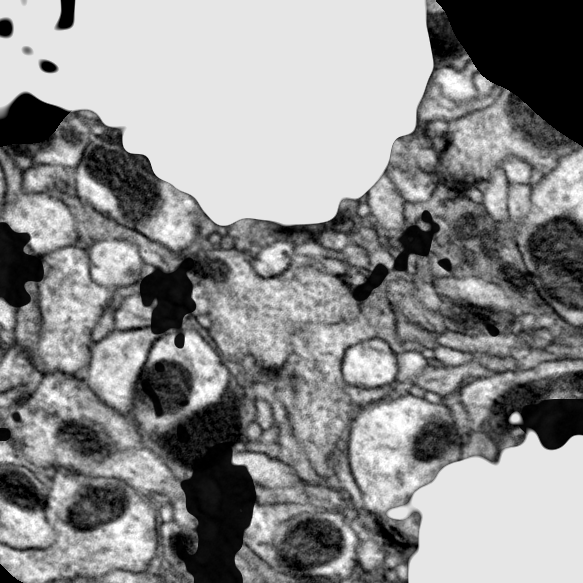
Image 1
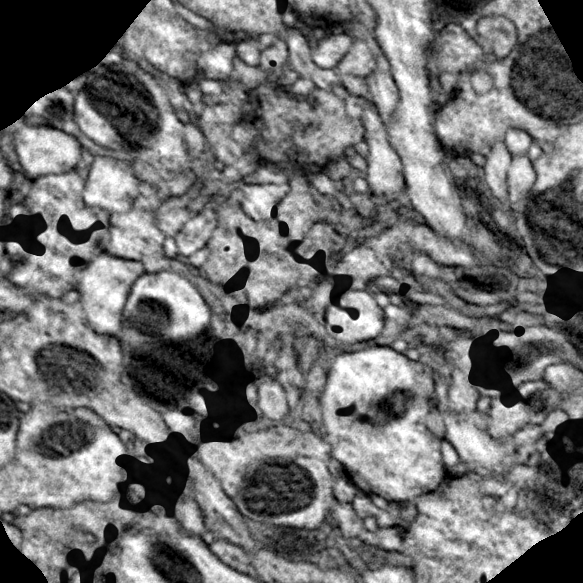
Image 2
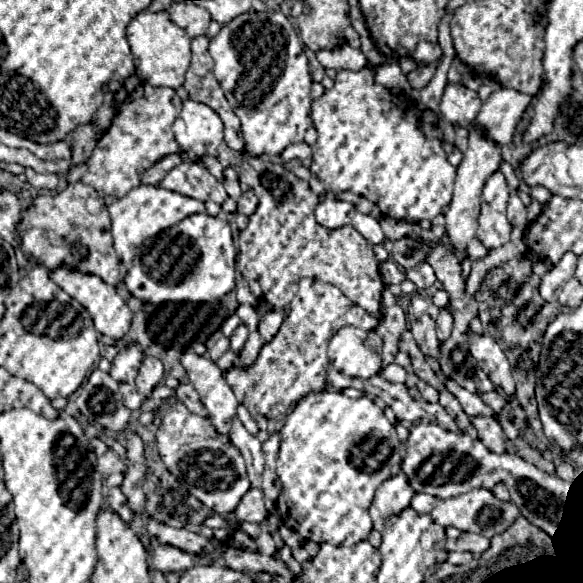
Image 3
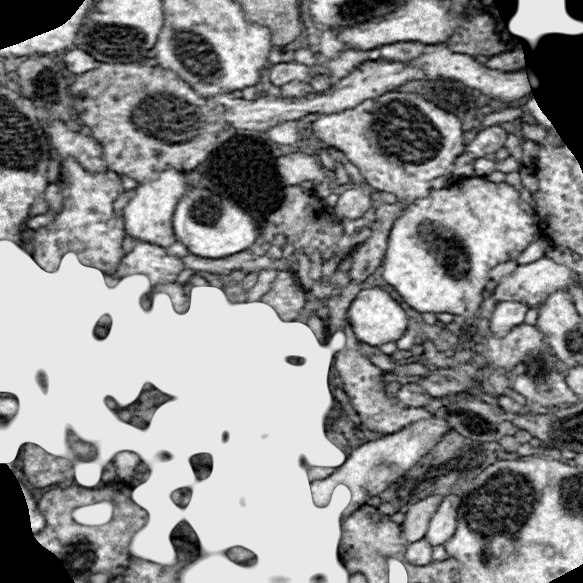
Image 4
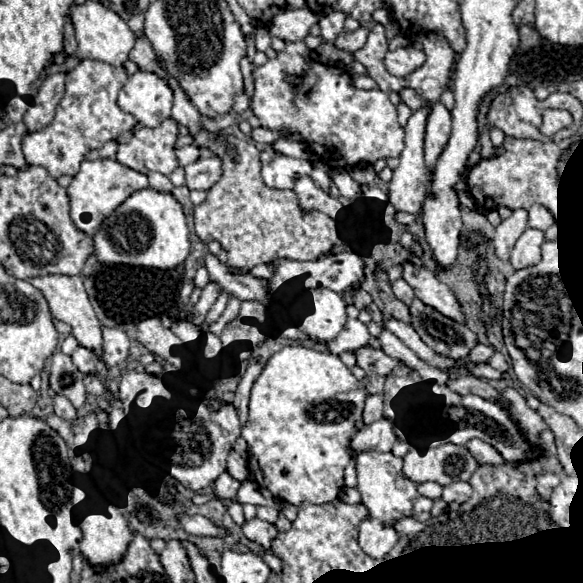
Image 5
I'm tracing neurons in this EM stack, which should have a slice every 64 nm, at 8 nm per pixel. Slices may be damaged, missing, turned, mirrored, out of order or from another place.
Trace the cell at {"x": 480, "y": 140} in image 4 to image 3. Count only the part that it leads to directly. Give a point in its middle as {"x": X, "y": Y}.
{"x": 252, "y": 508}

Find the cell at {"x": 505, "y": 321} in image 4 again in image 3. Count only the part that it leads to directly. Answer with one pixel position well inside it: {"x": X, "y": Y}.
{"x": 394, "y": 494}

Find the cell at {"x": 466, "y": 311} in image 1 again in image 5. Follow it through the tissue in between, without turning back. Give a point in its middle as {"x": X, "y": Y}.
{"x": 451, "y": 339}

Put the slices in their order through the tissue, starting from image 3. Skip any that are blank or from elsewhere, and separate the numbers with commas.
3, 1, 5, 2, 4

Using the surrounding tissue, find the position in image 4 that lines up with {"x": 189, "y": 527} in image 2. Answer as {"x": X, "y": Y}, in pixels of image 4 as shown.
{"x": 352, "y": 52}

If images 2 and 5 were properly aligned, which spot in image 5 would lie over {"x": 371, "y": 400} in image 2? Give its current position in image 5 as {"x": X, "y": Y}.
{"x": 300, "y": 397}

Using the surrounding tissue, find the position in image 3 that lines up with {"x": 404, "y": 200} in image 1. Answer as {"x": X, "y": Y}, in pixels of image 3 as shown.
{"x": 476, "y": 236}

